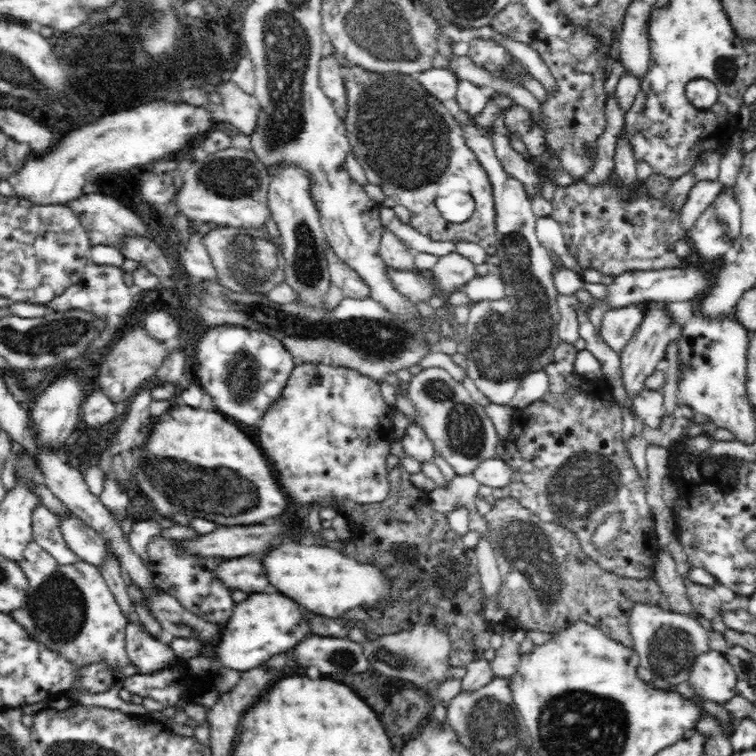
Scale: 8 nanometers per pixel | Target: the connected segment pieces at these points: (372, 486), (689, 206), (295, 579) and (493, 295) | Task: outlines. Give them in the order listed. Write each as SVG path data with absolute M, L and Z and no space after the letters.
M304 363L294 366L285 383L280 399L268 408L258 424L258 442L264 446L276 475L280 476L282 488L287 490L288 500L298 506L312 504L328 505L330 500L348 500L360 504L382 502L388 495L387 459L393 436L393 417L383 398L378 382L349 368L320 363Z
M702 180L695 182L694 186L688 192L688 196L682 214L682 227L687 227L690 230L696 222L696 219L711 206L720 194L722 184L716 180Z
M290 542L290 544L282 544L270 552L264 554L262 558L262 566L266 570L266 576L272 588L276 591L282 591L284 594L292 594L292 598L296 602L300 602L303 608L308 608L312 612L327 616L330 618L340 617L344 612L361 606L362 608L380 608L386 606L386 598L390 596L390 584L384 578L384 568L374 566L374 564L364 564L364 561L354 560L354 558L346 558L344 554L332 550L327 546L302 546L303 543Z
M493 269L490 274L480 275L469 279L455 288L456 291L463 291L471 301L482 301L484 299L498 299L506 296L506 281Z

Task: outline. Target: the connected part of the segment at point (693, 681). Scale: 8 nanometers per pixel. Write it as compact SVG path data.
M716 650L696 658L687 681L696 695L712 702L728 702L737 696L736 673L725 655Z

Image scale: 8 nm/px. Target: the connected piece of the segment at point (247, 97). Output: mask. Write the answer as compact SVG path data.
M234 81L218 84L214 90L222 99L227 121L244 135L255 132L259 122L259 99L254 94L248 94Z

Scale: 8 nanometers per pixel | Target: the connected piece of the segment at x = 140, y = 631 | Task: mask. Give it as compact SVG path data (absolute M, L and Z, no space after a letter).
M128 623L125 628L126 652L139 673L155 673L171 667L176 654L170 646L159 642L140 624Z

